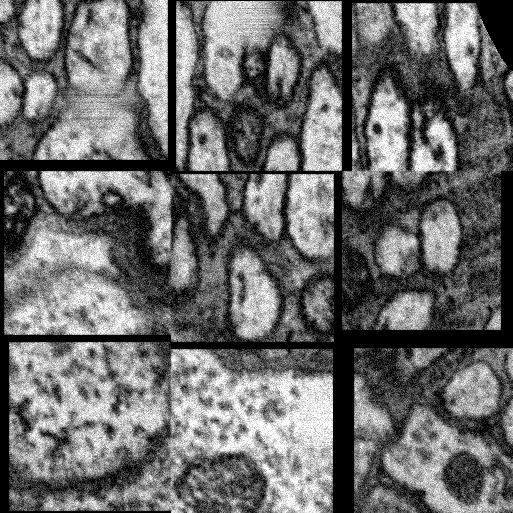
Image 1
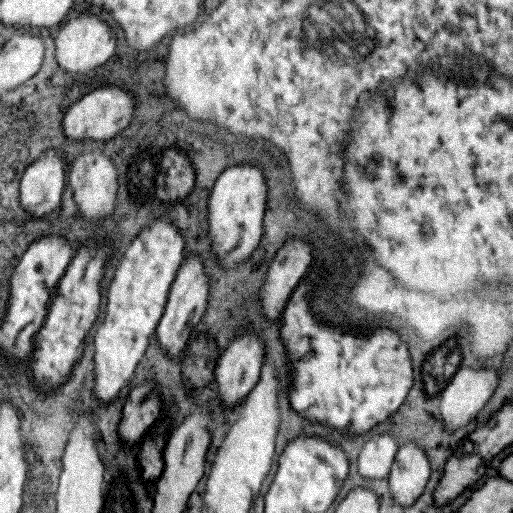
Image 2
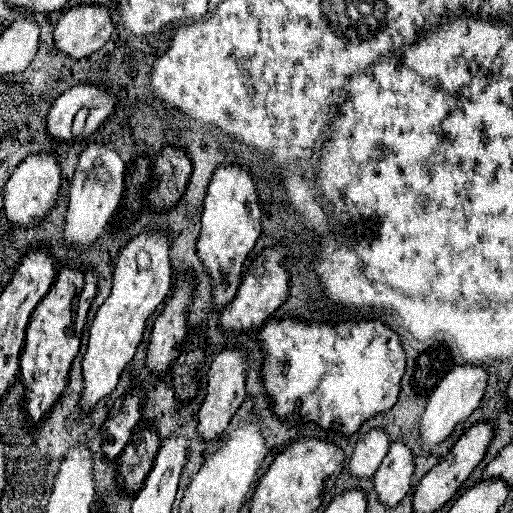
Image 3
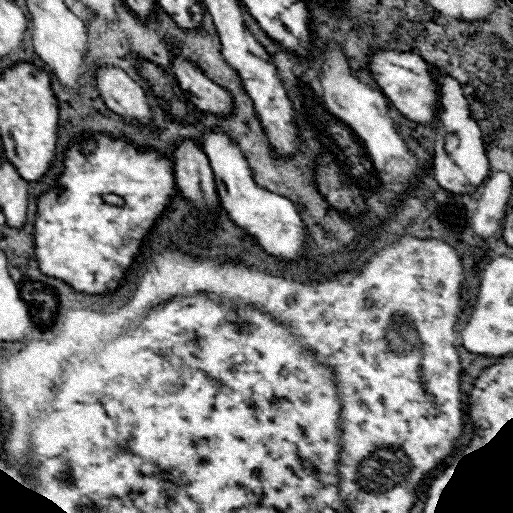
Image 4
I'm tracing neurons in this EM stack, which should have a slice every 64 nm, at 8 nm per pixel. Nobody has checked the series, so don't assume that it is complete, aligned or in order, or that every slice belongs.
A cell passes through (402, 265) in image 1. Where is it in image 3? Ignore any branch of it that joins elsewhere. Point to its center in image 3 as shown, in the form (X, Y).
(95, 190)

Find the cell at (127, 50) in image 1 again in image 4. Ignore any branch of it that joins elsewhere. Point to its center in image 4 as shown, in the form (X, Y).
(24, 108)

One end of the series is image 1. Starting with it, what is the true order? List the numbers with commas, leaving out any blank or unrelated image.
1, 2, 3, 4

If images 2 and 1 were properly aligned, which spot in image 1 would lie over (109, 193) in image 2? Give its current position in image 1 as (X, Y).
(375, 236)

